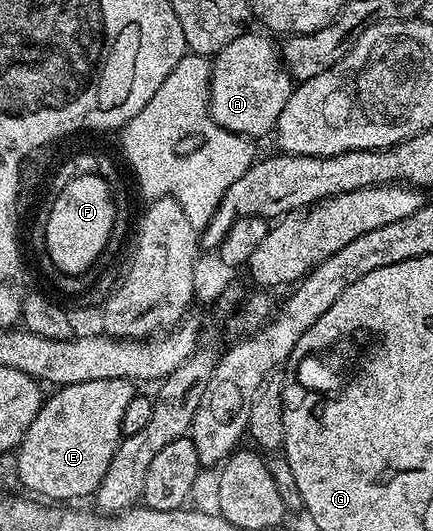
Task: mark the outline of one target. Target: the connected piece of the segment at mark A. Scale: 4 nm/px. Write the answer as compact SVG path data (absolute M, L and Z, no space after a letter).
M246 33L235 37L235 41L231 41L231 45L218 51L212 60L213 76L209 82L209 112L220 127L233 131L236 135L258 137L257 135L265 135L268 131L270 134L276 128L279 113L283 113L283 105L287 105L295 86L295 80L289 74L279 54L278 44L276 42L273 44L268 39L270 36L265 35Z

